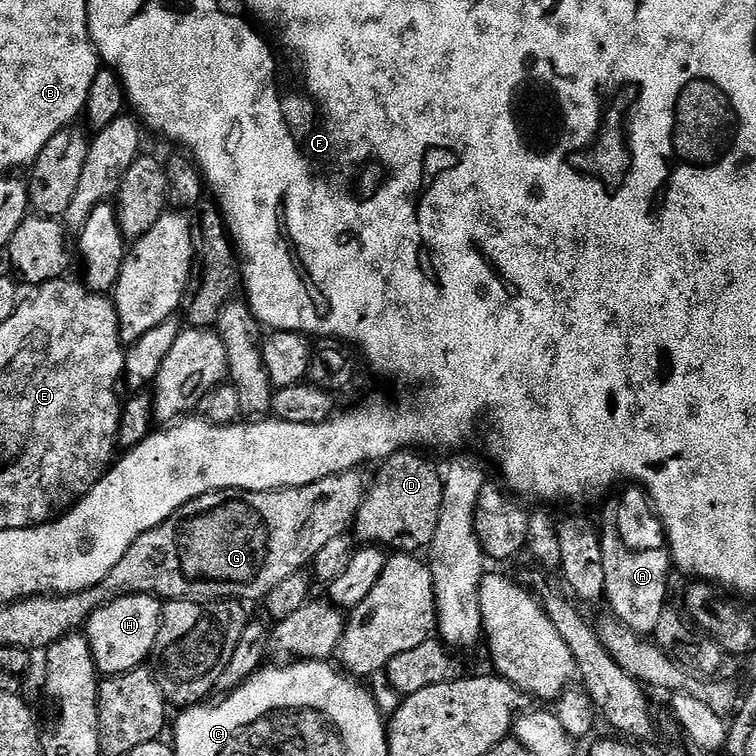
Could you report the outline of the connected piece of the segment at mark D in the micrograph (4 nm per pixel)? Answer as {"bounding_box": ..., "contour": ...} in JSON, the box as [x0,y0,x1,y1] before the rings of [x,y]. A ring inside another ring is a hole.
{"bounding_box":[354,450,444,554],"contour":[[[405,450],[402,452],[396,453],[395,456],[389,456],[386,463],[383,465],[384,468],[380,473],[376,476],[376,481],[369,483],[367,485],[365,494],[364,494],[364,504],[358,510],[358,514],[356,515],[354,521],[354,532],[356,528],[356,536],[355,539],[357,541],[363,542],[368,546],[385,546],[384,544],[392,544],[391,551],[396,554],[420,554],[423,553],[430,546],[430,542],[434,538],[434,530],[438,530],[438,514],[442,510],[442,494],[444,493],[444,477],[442,475],[441,469],[436,469],[434,465],[431,464],[430,461],[427,460],[427,455],[421,454],[416,450]]]}

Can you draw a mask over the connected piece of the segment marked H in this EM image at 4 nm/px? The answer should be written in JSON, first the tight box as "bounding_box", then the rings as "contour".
{"bounding_box":[86,596,161,677],"contour":[[[120,596],[94,610],[86,625],[86,635],[101,677],[129,672],[141,667],[151,657],[160,629],[161,611],[161,601],[154,596]]]}

